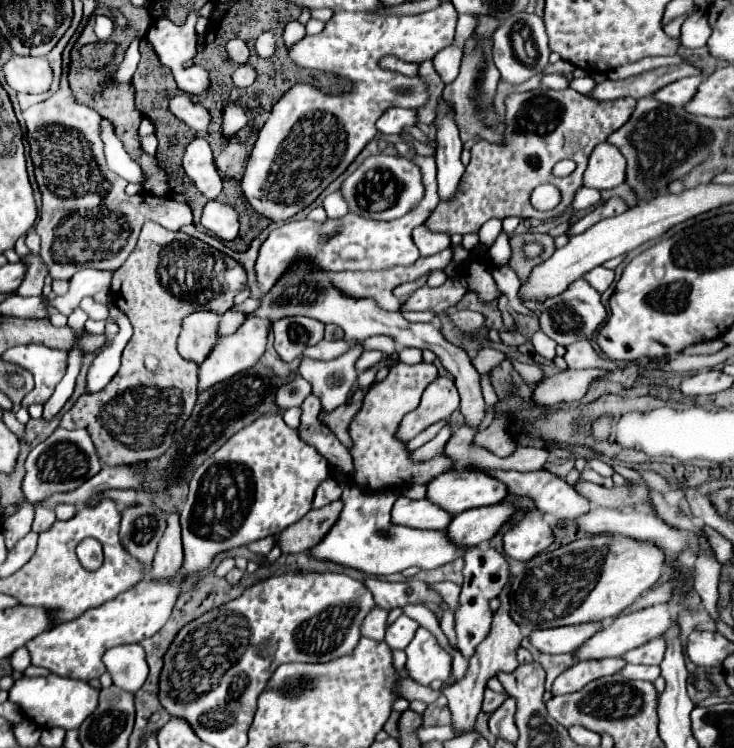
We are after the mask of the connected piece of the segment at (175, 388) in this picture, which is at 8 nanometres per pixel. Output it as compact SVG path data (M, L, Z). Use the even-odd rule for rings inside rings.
M148 221L148 223L142 227L142 233L140 233L140 239L138 239L136 249L132 251L132 255L128 257L128 261L114 273L114 279L112 279L112 285L110 285L110 301L112 301L118 309L122 309L122 311L130 317L130 323L134 325L134 335L132 335L132 339L128 341L124 353L122 353L120 371L114 375L114 379L112 379L102 391L90 393L90 395L82 395L80 401L74 403L74 407L68 411L68 423L66 423L66 427L68 427L68 429L82 429L82 427L88 429L90 435L92 435L92 439L94 439L98 457L100 457L100 461L102 461L104 465L112 465L112 467L116 467L116 465L130 465L130 463L138 463L138 461L156 459L158 455L166 453L166 449L174 443L176 435L182 431L186 419L190 419L192 409L194 409L194 403L196 403L196 381L198 381L196 377L198 377L199 367L194 361L182 359L180 353L176 351L176 339L178 339L178 333L180 333L180 323L182 323L184 315L190 315L190 313L194 313L194 311L216 311L216 313L228 311L228 309L234 305L234 295L236 295L238 291L242 291L244 287L246 287L246 271L244 271L244 267L242 267L240 263L236 263L232 257L228 257L226 253L222 253L222 251L210 247L208 243L204 243L204 241L200 241L200 239L194 239L194 237L190 237L190 235L186 235L186 233L180 233L180 231L178 231L178 233L166 231L164 227L160 227L160 225L152 223L152 221ZM148 357L154 357L158 365L156 365L156 367L148 367L148 365L146 365L146 359L148 359Z

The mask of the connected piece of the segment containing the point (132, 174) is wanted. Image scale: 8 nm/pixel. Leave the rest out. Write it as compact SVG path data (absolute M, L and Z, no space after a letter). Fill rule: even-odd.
M102 117L102 123L100 123L100 139L104 143L104 155L106 155L106 163L108 167L118 173L120 177L128 179L130 183L138 183L142 185L144 177L142 177L142 169L138 163L134 163L128 153L124 151L122 143L118 141L118 137L114 135L114 127L112 123Z

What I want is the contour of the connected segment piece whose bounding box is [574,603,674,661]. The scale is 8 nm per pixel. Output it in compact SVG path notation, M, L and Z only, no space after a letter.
M660 603L654 607L646 607L642 611L628 611L620 617L616 617L612 623L608 623L606 627L602 627L602 631L598 631L594 637L586 639L586 643L582 643L582 647L578 647L578 651L574 651L574 657L578 661L592 661L592 659L606 659L606 657L620 657L630 649L636 649L644 643L648 643L650 639L662 635L674 621L674 615L670 613L668 605Z

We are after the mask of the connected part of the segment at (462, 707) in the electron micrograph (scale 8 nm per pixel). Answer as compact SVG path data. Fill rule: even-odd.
M506 583L504 591L500 593L500 607L498 611L494 613L492 617L492 627L490 627L490 635L486 635L486 639L476 647L472 659L470 659L470 669L468 669L468 675L466 679L454 683L452 687L448 687L444 691L444 695L448 697L448 705L450 705L450 711L452 711L452 723L454 727L462 729L462 731L470 731L474 729L474 721L476 721L476 715L482 707L482 693L486 689L486 681L496 675L498 671L514 671L518 667L518 661L516 661L516 649L520 645L520 641L524 639L520 627L512 621L510 617L510 605L508 605L508 593L510 593L510 583Z

